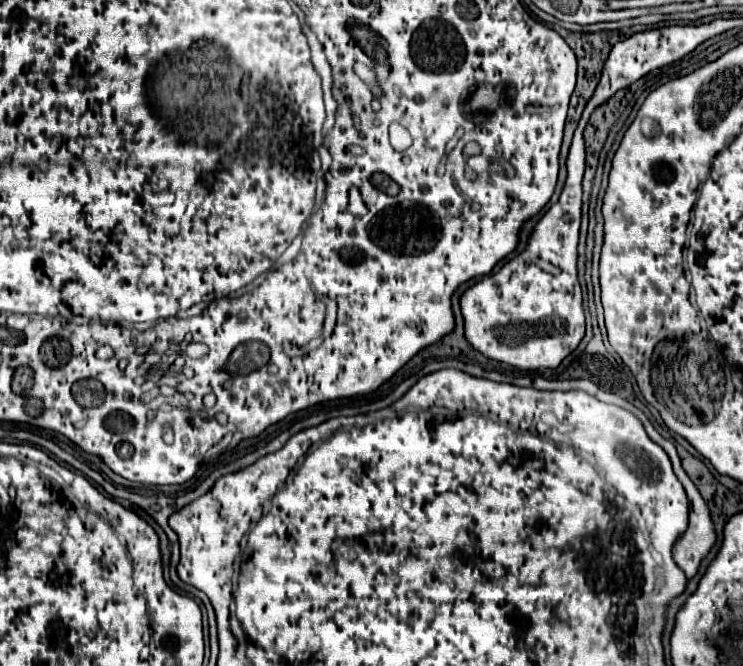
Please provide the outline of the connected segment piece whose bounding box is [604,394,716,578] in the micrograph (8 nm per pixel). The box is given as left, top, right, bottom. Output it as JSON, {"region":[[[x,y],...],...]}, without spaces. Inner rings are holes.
{"region":[[[608,394],[604,402],[612,402],[612,404],[618,404],[618,406],[622,406],[622,408],[630,410],[630,412],[632,412],[632,414],[634,414],[634,416],[636,416],[642,424],[644,424],[646,434],[648,434],[648,436],[650,436],[656,444],[660,444],[660,446],[666,450],[666,454],[670,456],[672,466],[674,466],[674,472],[676,472],[678,480],[684,484],[684,490],[686,490],[688,500],[690,500],[690,524],[688,524],[688,530],[684,532],[684,536],[678,540],[678,544],[676,544],[676,548],[674,548],[674,560],[678,562],[678,566],[684,570],[684,574],[686,574],[688,578],[694,578],[694,576],[696,576],[696,572],[698,572],[698,568],[700,568],[700,562],[708,556],[708,552],[710,552],[710,550],[712,550],[712,546],[716,544],[716,530],[714,530],[714,522],[712,522],[712,516],[710,516],[710,510],[708,510],[708,506],[706,506],[704,498],[700,496],[698,488],[696,488],[696,486],[694,486],[694,482],[688,478],[688,474],[682,470],[682,464],[680,464],[680,458],[678,458],[678,452],[676,452],[674,444],[672,444],[672,442],[668,442],[664,436],[660,436],[660,434],[654,430],[654,426],[650,424],[650,420],[646,418],[646,414],[644,414],[642,410],[638,410],[634,404],[630,404],[628,400],[624,400],[624,398],[616,396],[616,394]]]}

